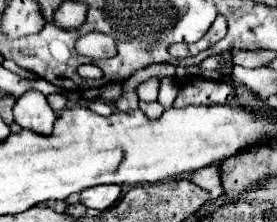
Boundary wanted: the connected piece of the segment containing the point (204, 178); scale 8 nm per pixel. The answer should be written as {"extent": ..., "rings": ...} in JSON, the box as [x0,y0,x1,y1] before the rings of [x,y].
{"extent":[192,166,224,198],"rings":[[[218,166],[214,168],[204,168],[204,170],[198,170],[196,174],[192,174],[192,182],[198,184],[200,188],[208,190],[210,192],[210,198],[220,198],[224,194],[222,186],[220,186],[220,174],[218,174]]]}

